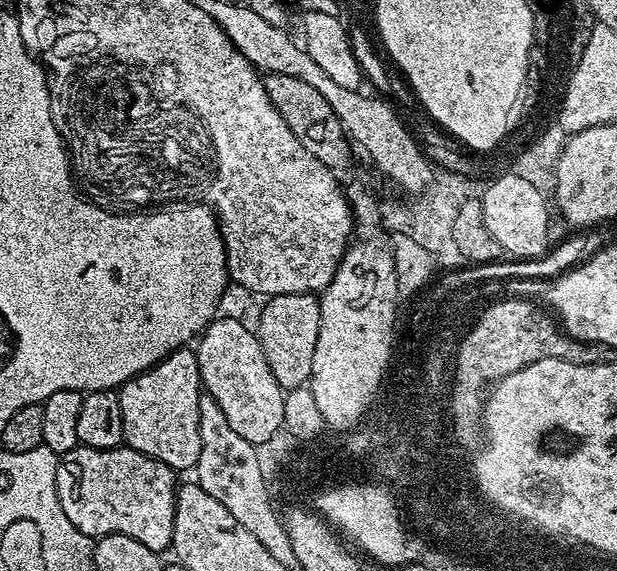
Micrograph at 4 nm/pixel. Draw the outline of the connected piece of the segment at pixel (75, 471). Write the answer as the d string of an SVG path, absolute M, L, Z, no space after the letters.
M78 445L58 458L55 485L59 493L59 505L63 505L63 513L67 513L71 525L75 525L79 533L90 537L126 535L135 537L135 541L143 541L143 545L147 545L147 549L152 551L165 553L170 550L179 479L173 468L163 465L163 461L155 461L124 445L111 449Z

